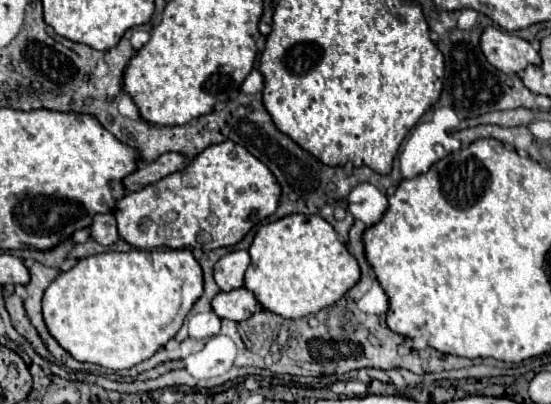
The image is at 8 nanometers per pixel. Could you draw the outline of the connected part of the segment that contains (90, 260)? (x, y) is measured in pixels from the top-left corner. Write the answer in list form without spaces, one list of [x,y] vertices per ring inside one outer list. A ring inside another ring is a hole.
[[[188,248],[104,252],[80,258],[74,268],[60,272],[44,292],[42,314],[48,332],[78,362],[92,362],[110,370],[126,370],[148,360],[170,338],[174,338],[200,294],[202,268]]]

